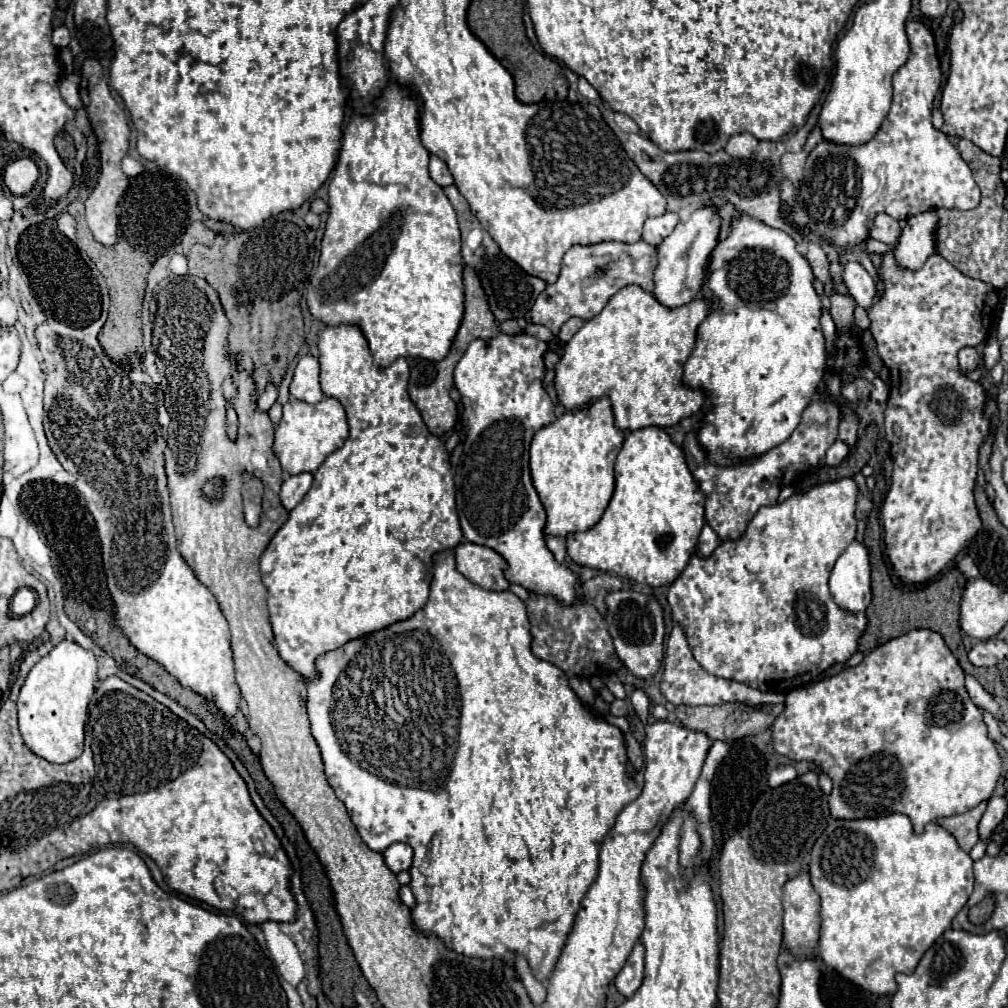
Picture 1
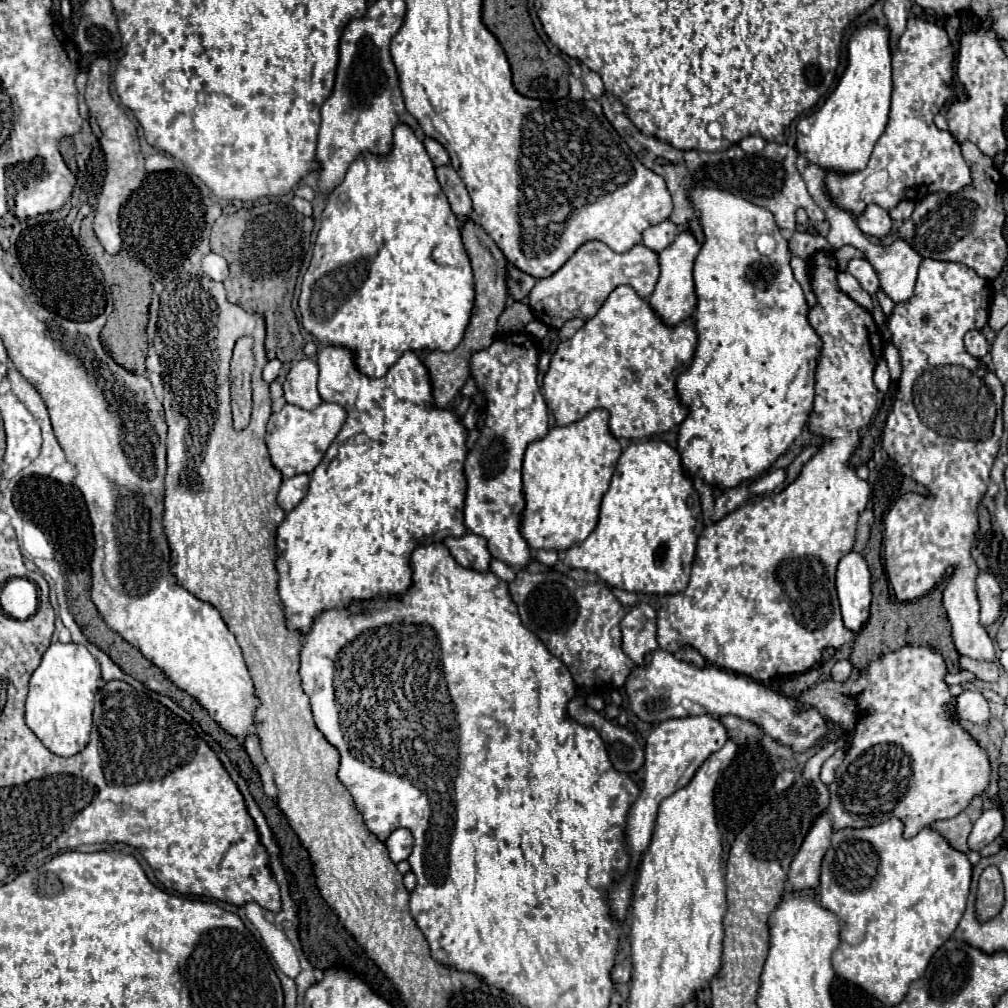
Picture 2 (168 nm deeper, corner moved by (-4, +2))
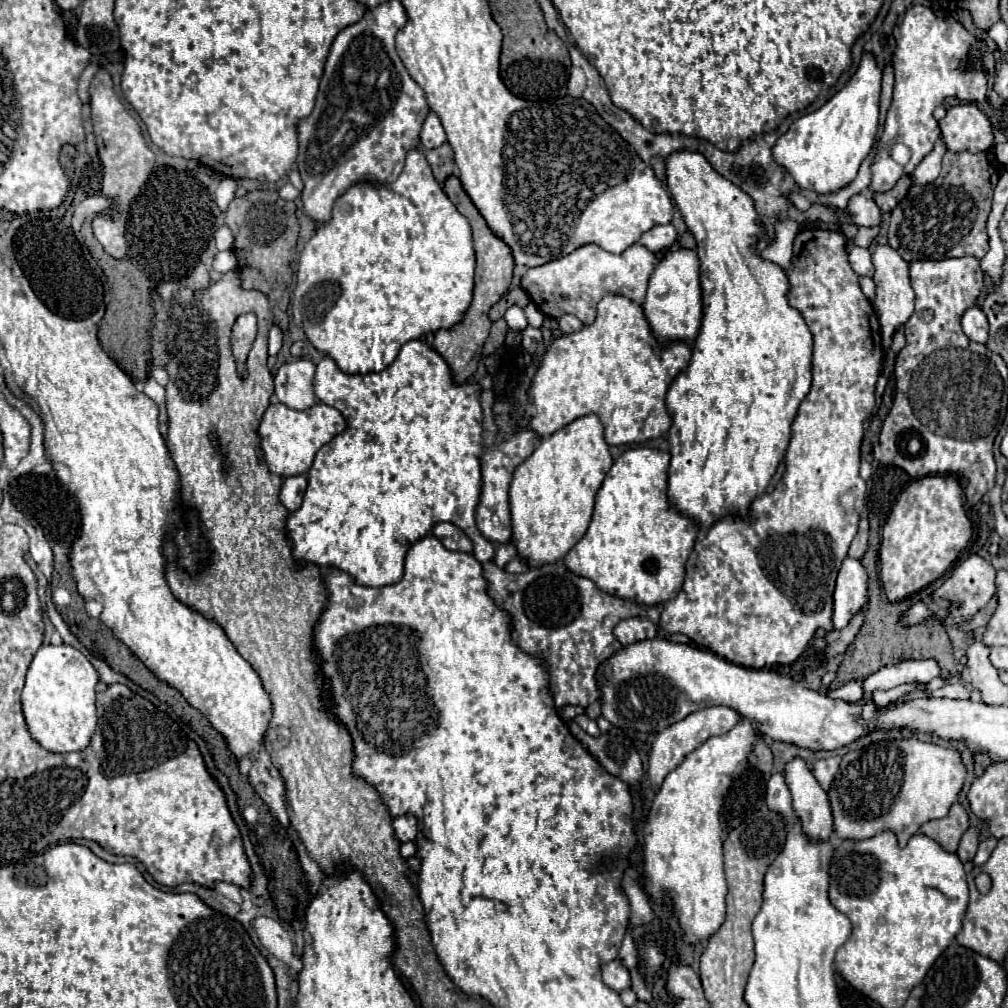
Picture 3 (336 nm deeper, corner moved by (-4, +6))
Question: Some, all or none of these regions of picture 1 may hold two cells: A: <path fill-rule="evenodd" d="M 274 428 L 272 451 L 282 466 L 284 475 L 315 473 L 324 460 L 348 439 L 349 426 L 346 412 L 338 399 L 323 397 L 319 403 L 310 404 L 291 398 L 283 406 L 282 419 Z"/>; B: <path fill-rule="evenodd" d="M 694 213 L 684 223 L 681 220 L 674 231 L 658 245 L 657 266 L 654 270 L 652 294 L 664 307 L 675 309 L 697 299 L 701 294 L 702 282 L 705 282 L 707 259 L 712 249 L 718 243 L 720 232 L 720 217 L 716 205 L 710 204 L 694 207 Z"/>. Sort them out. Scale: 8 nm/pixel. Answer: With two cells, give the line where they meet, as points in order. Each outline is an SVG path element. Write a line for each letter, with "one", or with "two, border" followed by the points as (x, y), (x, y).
A: one
B: one

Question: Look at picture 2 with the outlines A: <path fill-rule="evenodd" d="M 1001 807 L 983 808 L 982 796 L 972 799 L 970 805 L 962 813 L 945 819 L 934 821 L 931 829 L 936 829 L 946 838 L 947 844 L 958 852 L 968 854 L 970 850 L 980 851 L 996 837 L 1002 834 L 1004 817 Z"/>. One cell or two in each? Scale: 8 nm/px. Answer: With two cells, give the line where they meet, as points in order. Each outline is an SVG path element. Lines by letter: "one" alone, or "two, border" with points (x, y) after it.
A: two, border (984, 809), (973, 823), (967, 836), (967, 844), (970, 849)

